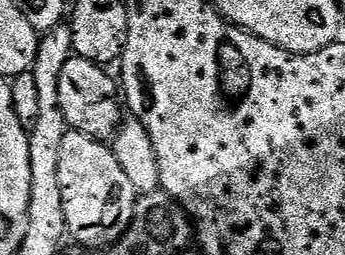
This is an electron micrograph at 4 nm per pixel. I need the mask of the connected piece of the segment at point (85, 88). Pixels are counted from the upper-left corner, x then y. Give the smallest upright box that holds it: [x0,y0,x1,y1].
[57,56,121,140]

